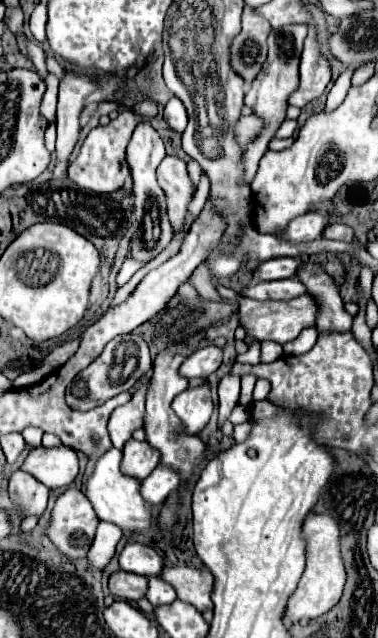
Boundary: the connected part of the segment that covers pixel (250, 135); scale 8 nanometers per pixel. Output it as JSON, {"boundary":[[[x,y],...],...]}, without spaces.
{"boundary":[[[255,114],[241,116],[241,122],[237,122],[237,142],[247,144],[247,142],[255,140],[263,128],[265,128],[265,124],[259,116],[255,116]]]}

